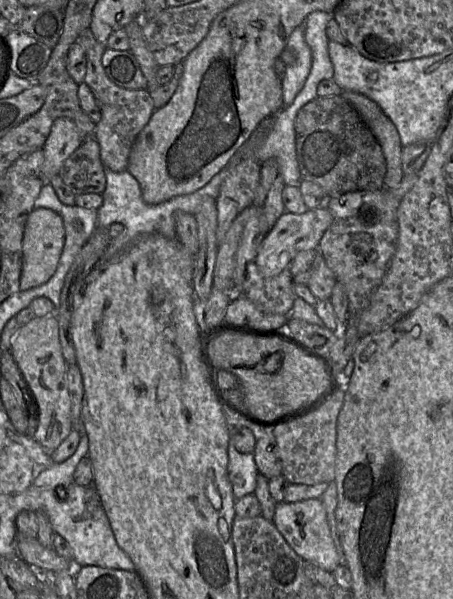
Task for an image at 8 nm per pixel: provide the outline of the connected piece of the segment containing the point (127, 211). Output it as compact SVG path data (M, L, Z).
M104 167L106 176L106 188L102 194L103 203L98 211L98 228L108 230L113 223L120 223L125 226L124 231L116 238L110 238L110 244L105 250L103 257L96 264L108 264L120 252L124 252L140 236L159 233L168 239L177 239L174 213L184 211L194 215L196 208L200 205L204 196L214 199L218 196L220 185L226 176L227 168L216 174L208 184L194 193L180 195L159 204L150 205L144 202L142 192L137 179L128 171L114 172Z

